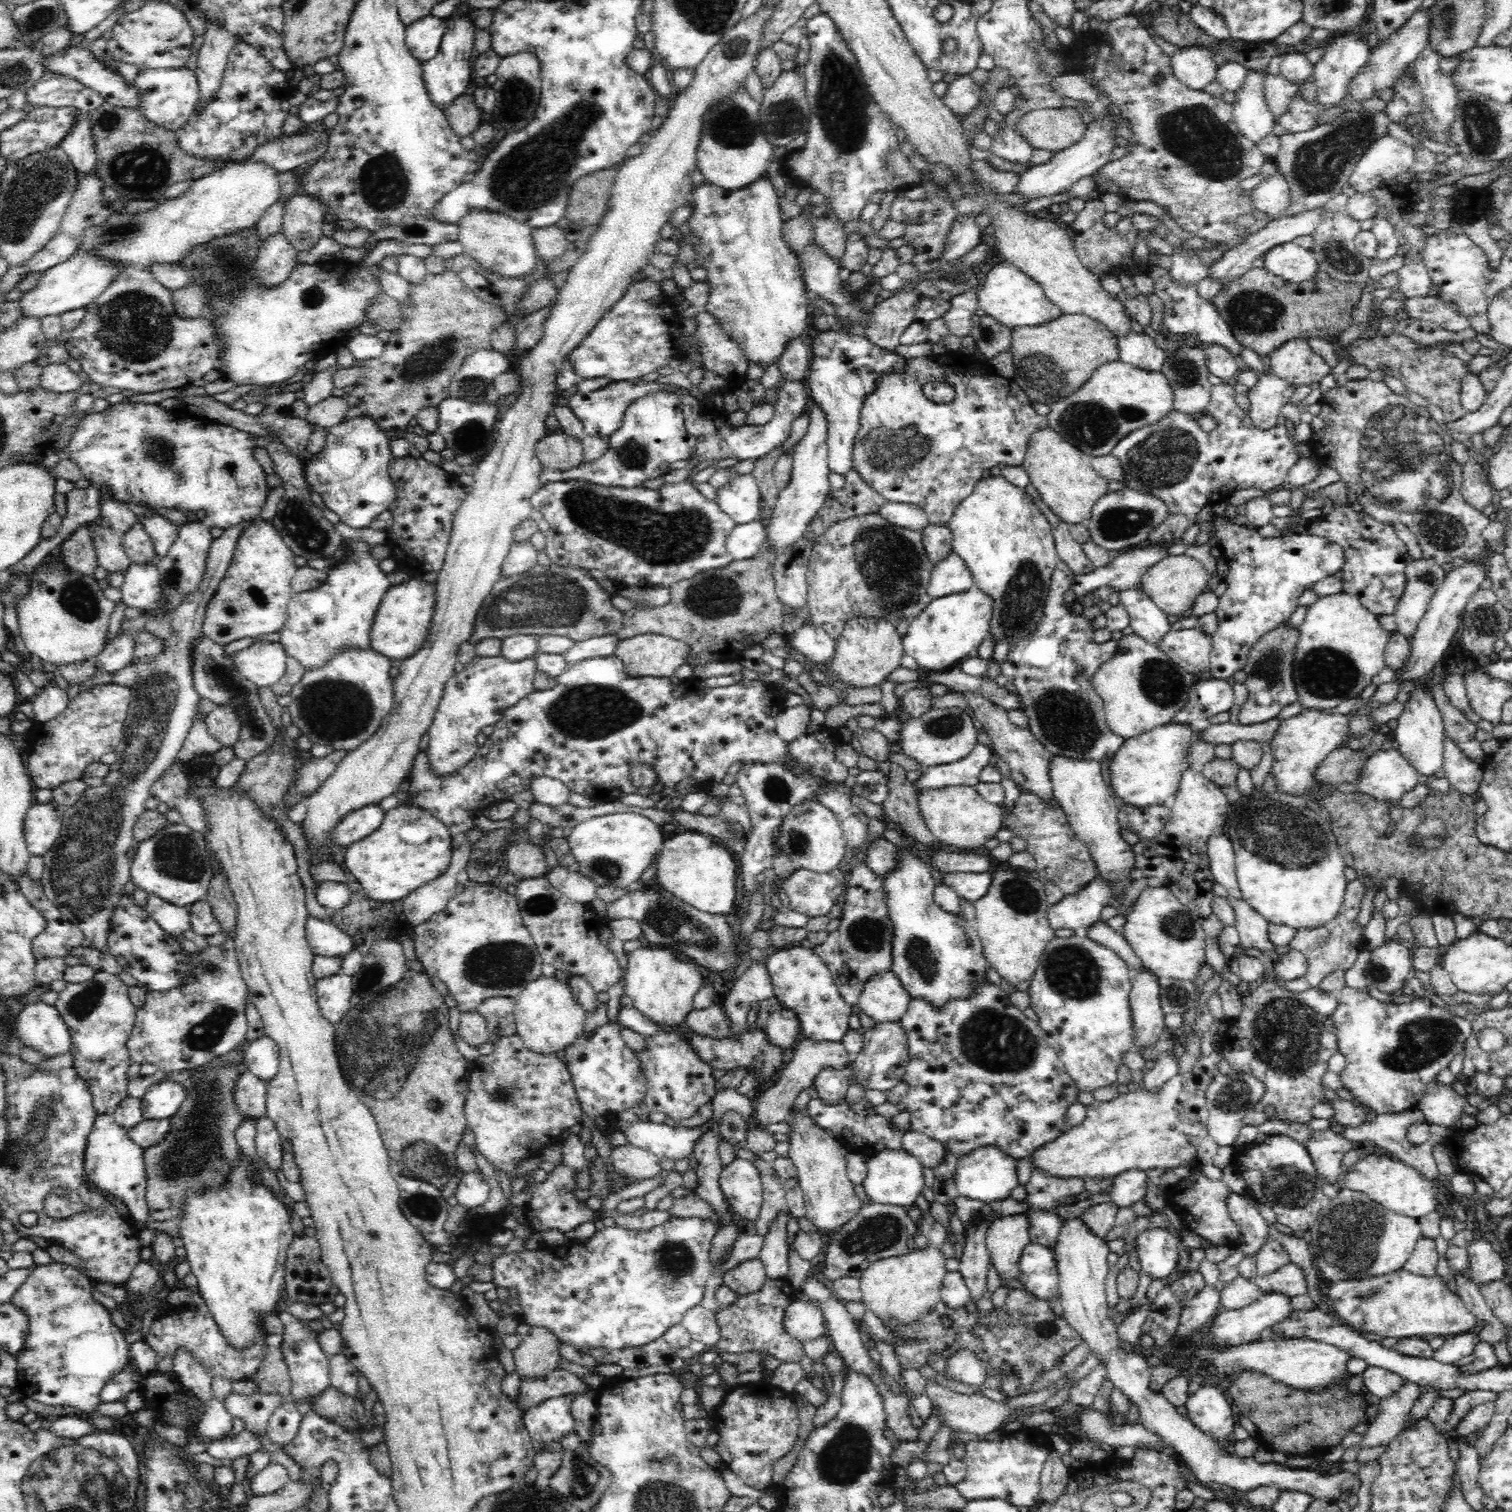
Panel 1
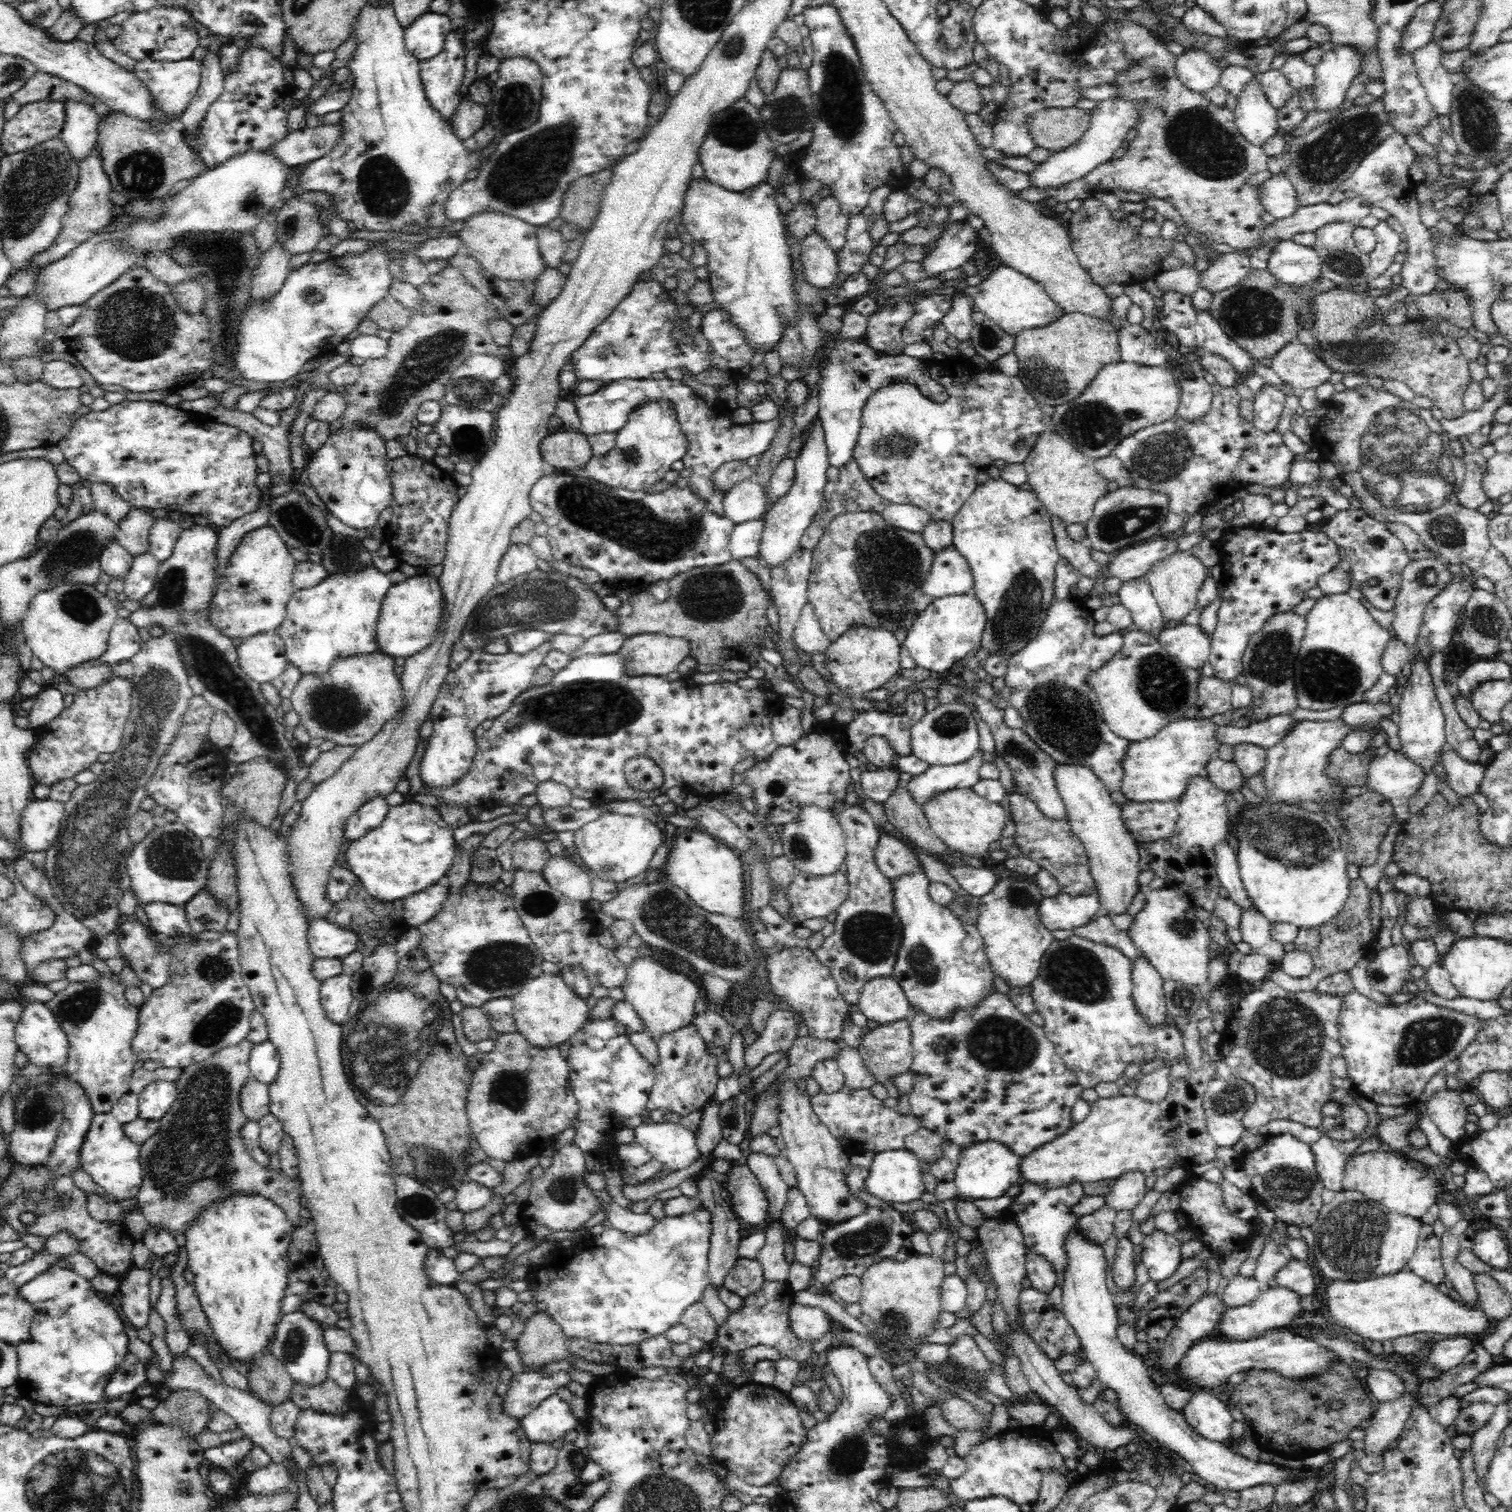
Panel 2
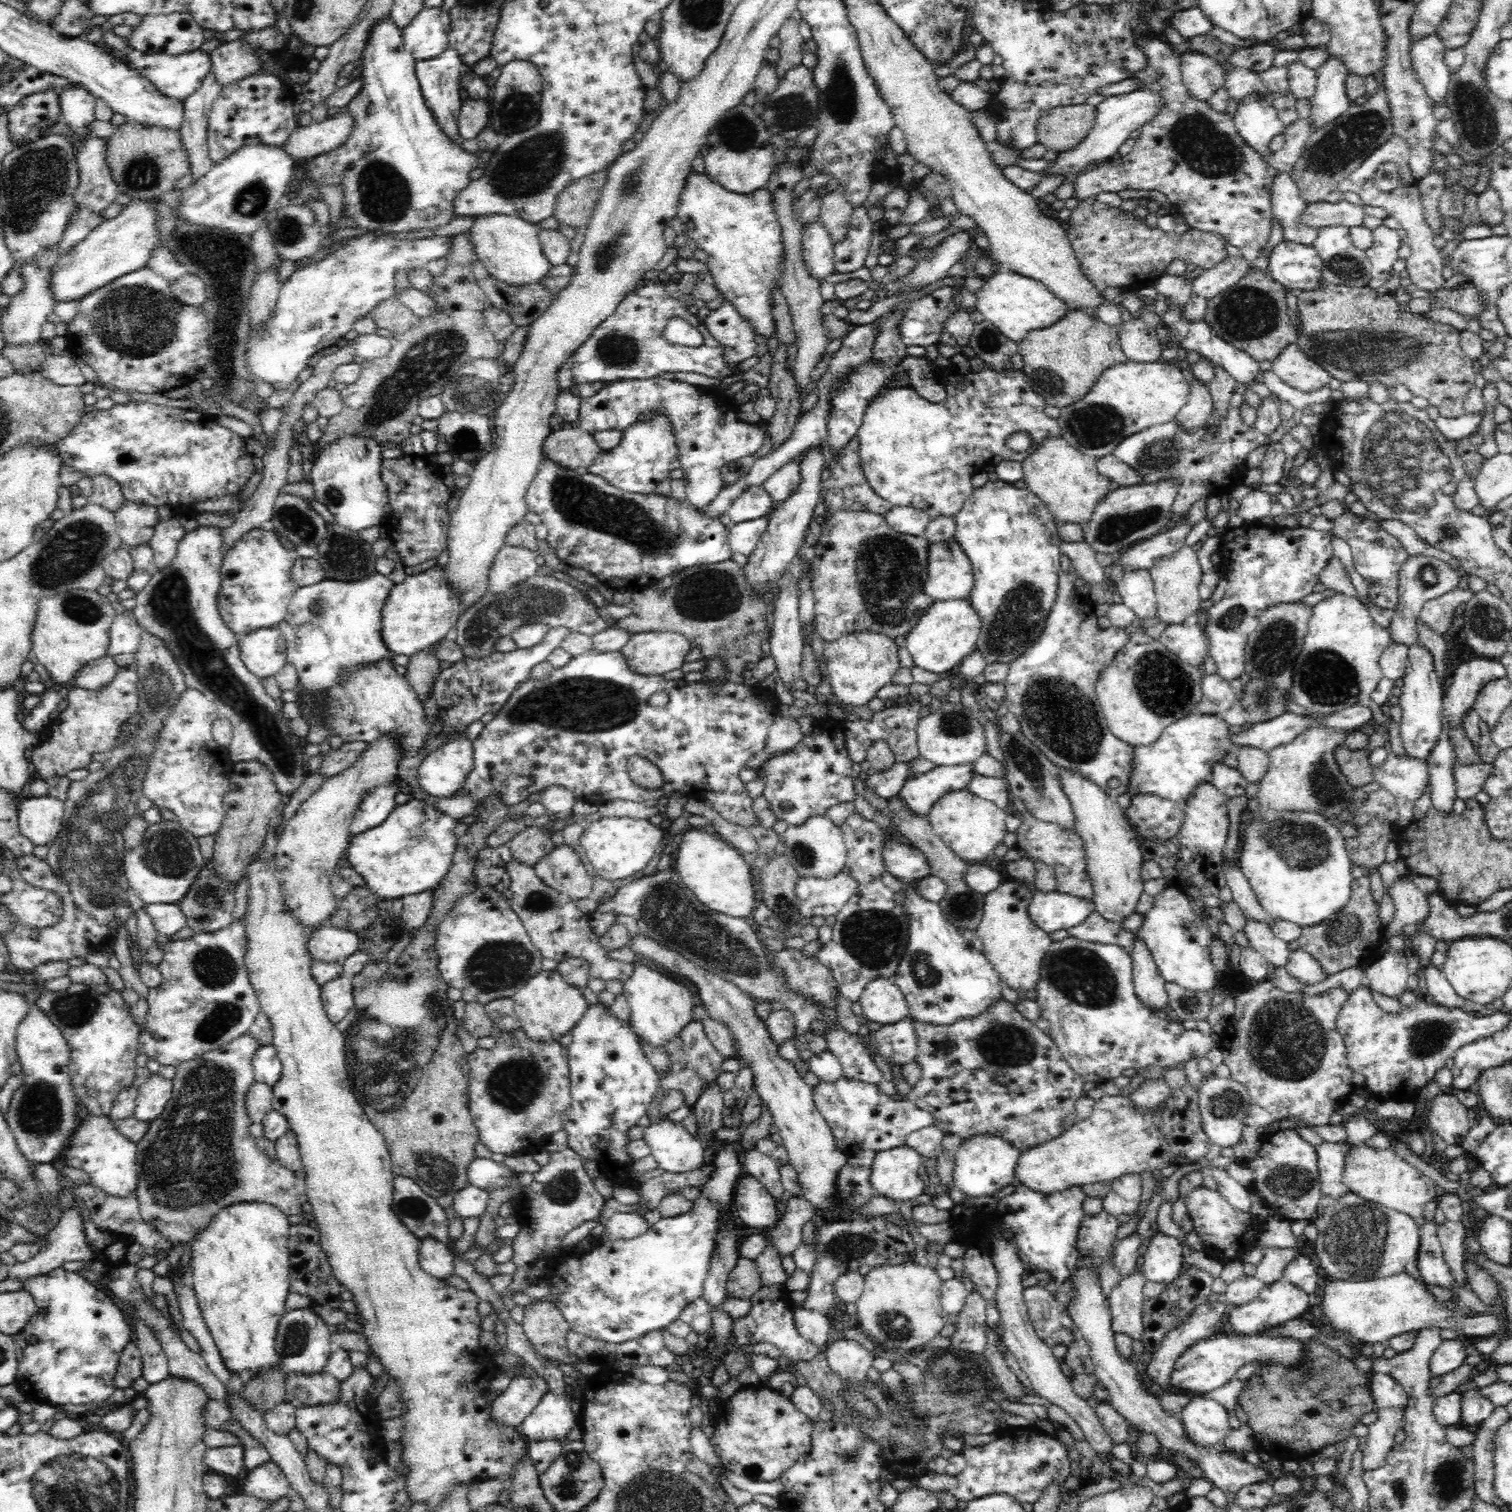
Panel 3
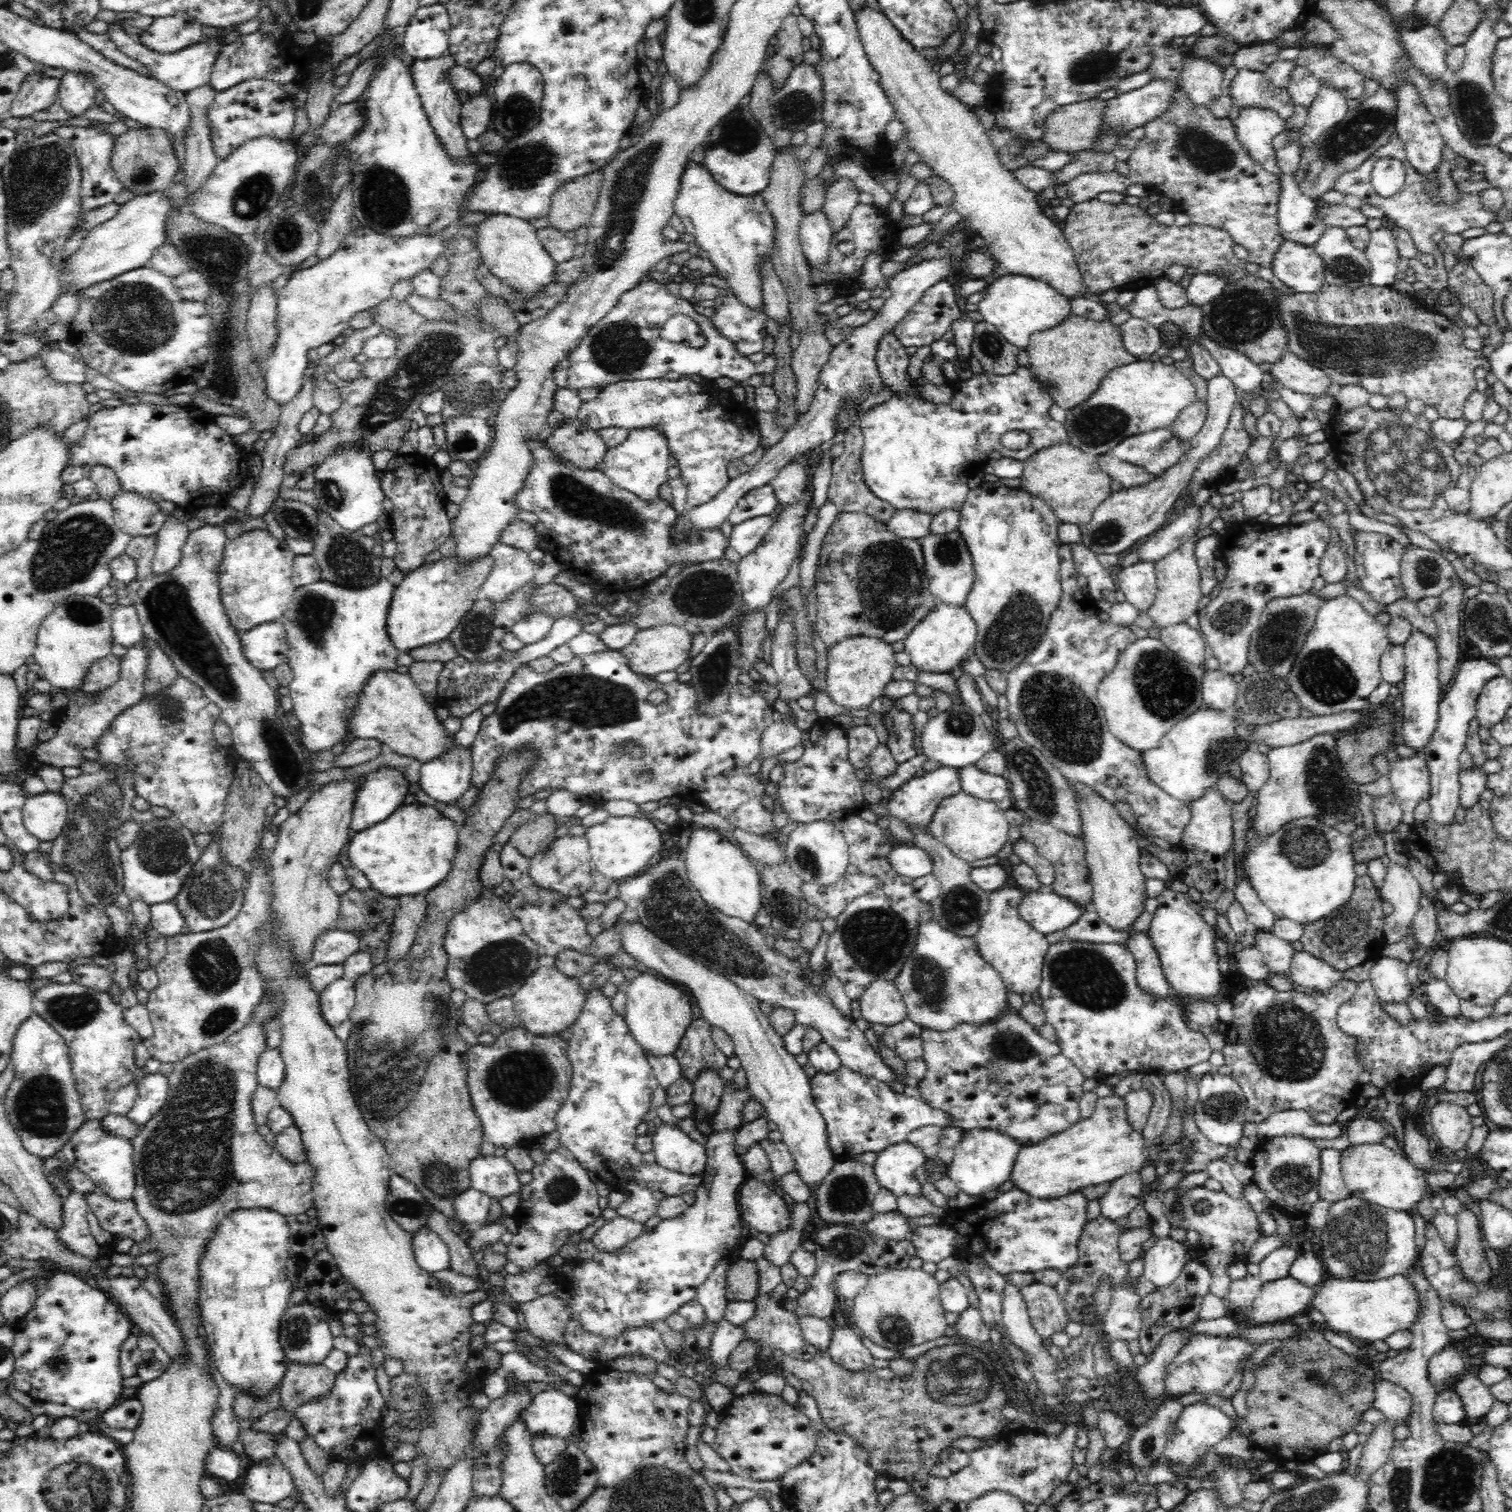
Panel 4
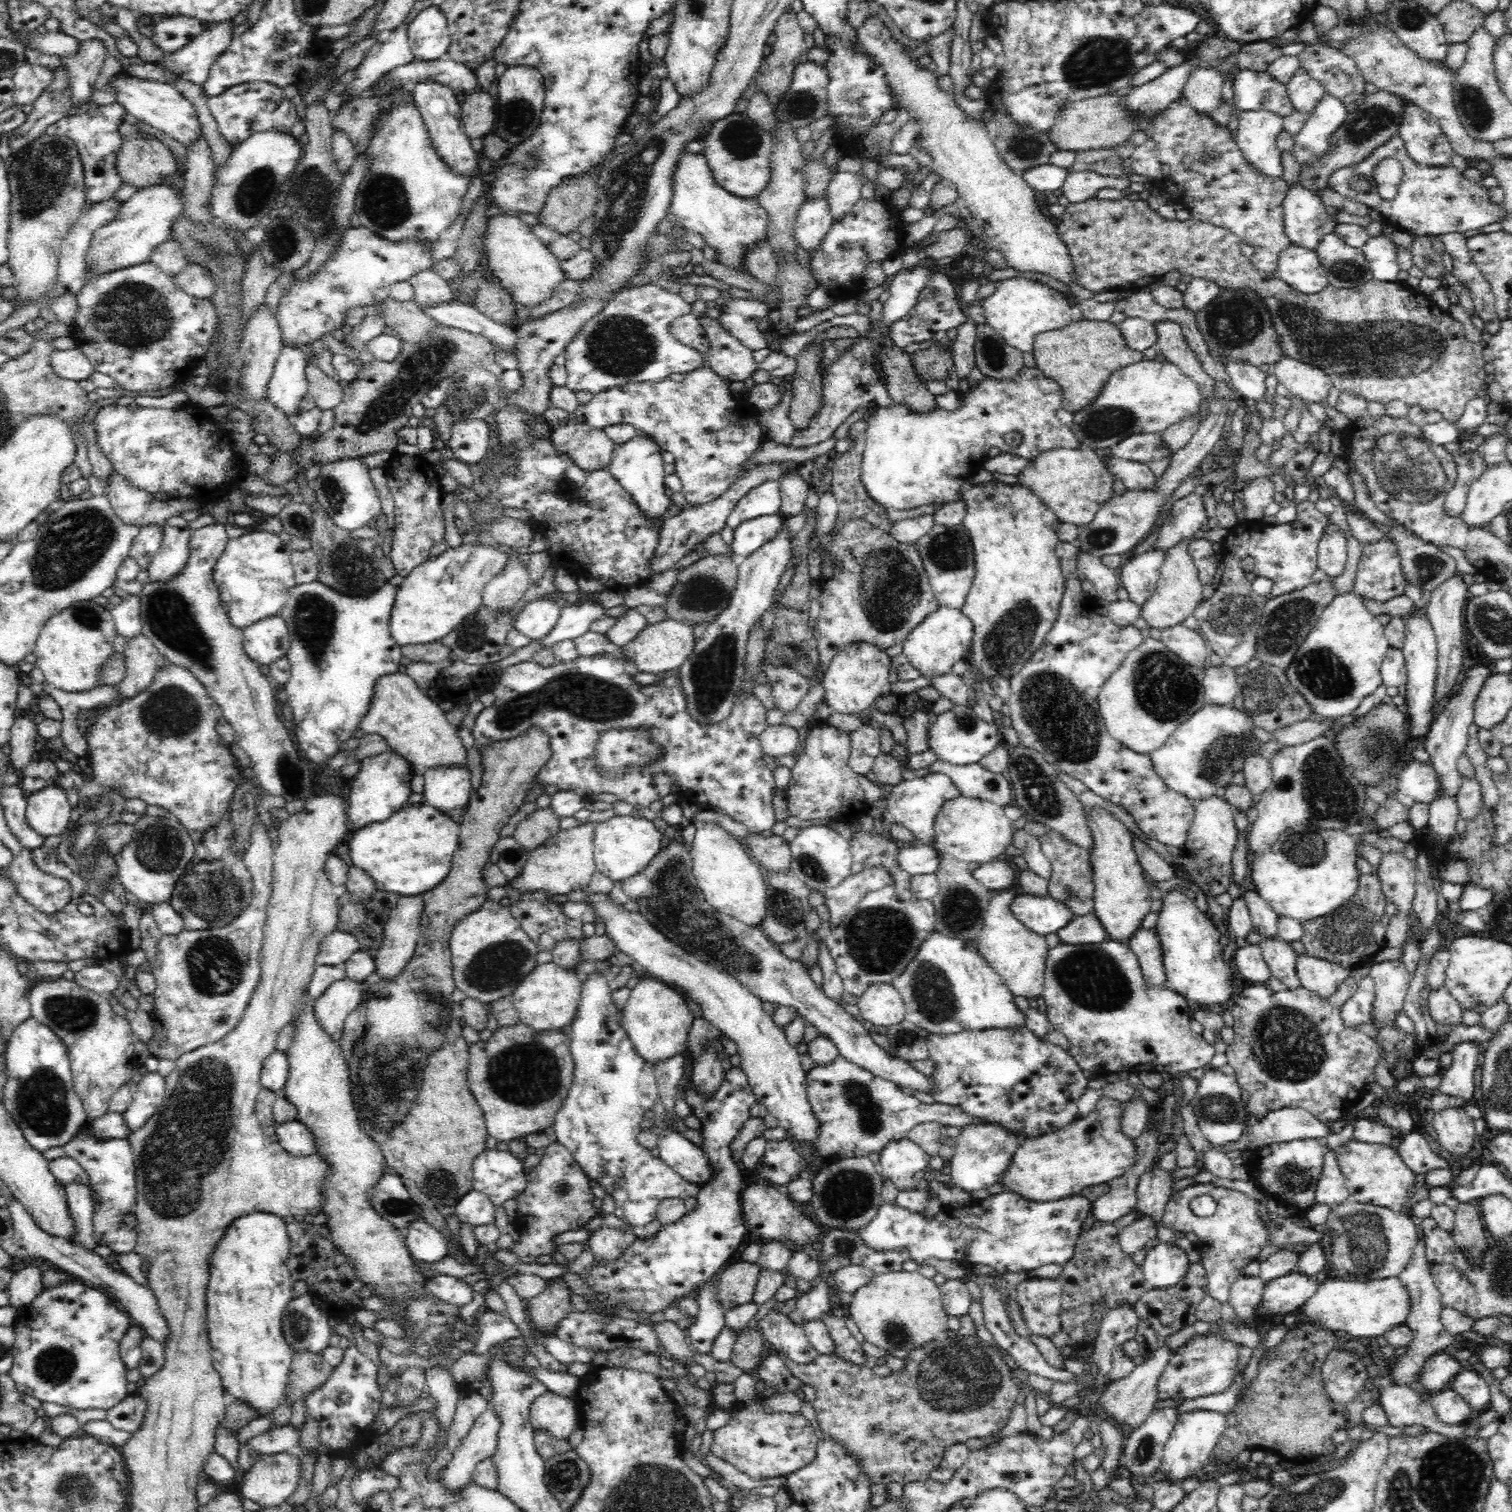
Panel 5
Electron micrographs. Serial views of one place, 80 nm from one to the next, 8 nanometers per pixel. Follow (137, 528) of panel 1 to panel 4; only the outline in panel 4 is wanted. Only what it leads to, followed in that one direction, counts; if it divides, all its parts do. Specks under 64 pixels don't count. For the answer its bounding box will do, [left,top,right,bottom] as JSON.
[111,488,168,538]

